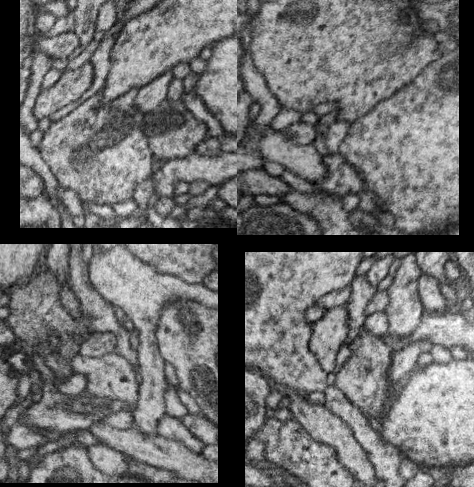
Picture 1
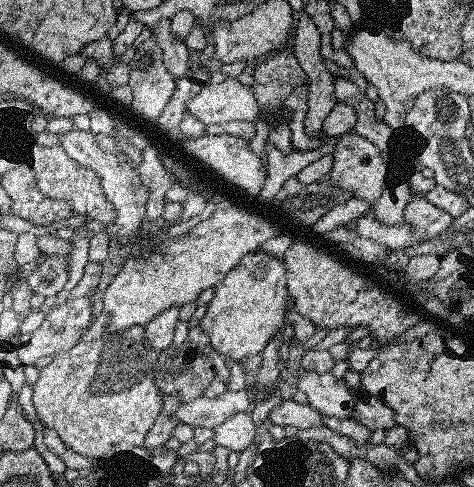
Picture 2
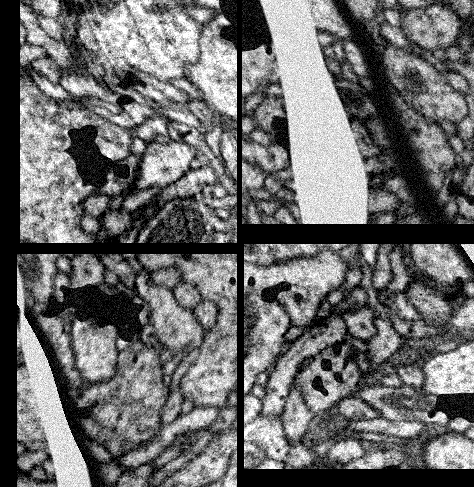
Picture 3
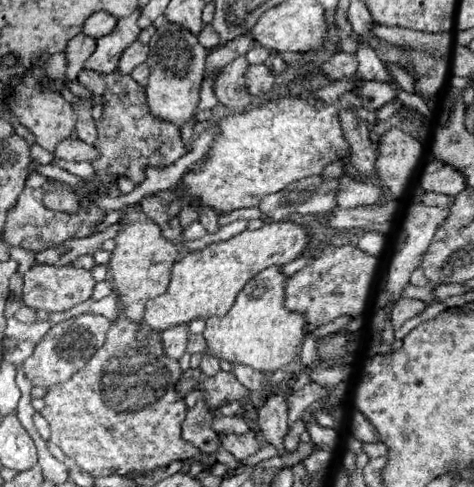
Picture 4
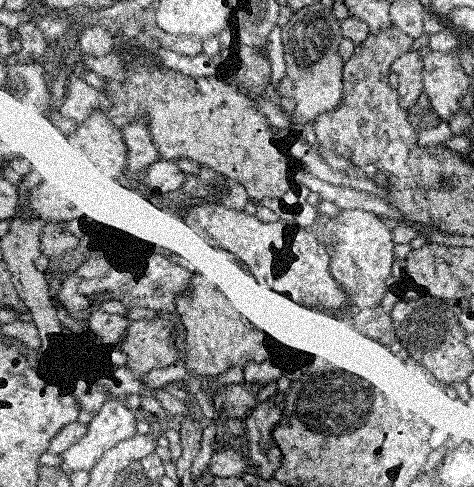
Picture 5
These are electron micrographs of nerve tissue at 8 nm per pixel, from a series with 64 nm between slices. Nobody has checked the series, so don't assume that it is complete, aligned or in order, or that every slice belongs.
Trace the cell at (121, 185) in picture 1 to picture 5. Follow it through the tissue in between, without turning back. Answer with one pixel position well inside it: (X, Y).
(349, 442)

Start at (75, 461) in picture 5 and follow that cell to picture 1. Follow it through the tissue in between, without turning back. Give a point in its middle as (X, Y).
(304, 161)

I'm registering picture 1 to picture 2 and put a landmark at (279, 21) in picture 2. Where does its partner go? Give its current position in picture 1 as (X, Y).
(34, 250)

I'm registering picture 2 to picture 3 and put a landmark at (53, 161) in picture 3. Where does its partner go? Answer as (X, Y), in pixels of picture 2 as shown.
(445, 394)

